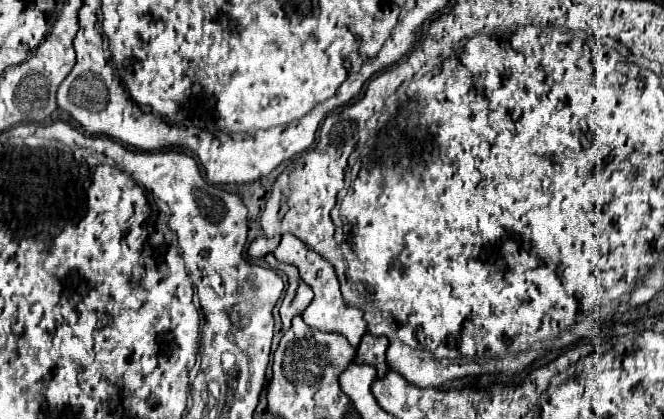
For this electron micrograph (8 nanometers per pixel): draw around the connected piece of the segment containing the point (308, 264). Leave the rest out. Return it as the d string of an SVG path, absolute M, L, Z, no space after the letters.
M283 235L281 237L281 243L279 247L273 251L273 255L283 261L283 263L291 263L299 269L303 281L313 289L315 297L313 301L307 305L307 309L301 313L303 321L309 325L309 327L315 327L319 331L339 331L341 335L345 335L349 339L349 343L353 347L359 345L359 339L367 333L367 321L363 319L363 311L357 309L357 307L349 307L345 301L343 301L343 295L339 291L339 281L337 281L337 275L333 271L333 265L323 259L317 251L311 251L303 241L299 241L295 235Z

